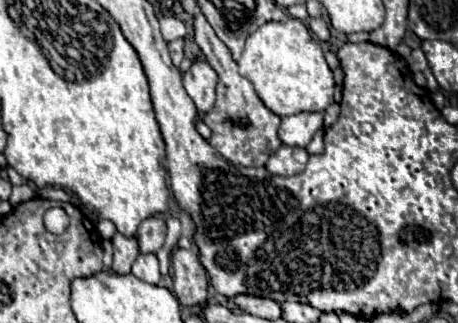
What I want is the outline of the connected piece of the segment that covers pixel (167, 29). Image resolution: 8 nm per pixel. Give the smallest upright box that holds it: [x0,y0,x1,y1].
[159,16,185,42]

